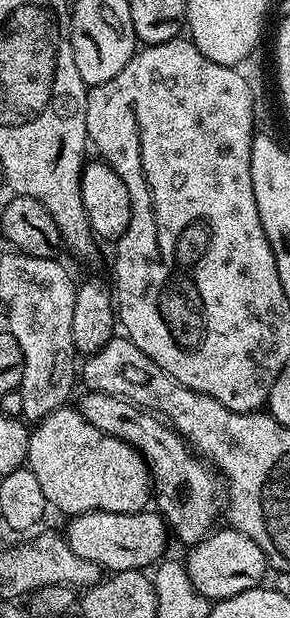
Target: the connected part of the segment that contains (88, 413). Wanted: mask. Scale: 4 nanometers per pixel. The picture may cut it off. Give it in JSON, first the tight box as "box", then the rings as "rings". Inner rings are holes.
{"box":[76,390,218,545],"rings":[[[87,390],[86,396],[76,403],[77,410],[89,423],[104,433],[132,445],[142,453],[150,468],[152,503],[159,515],[166,520],[167,528],[185,545],[193,545],[215,530],[218,519],[217,470],[201,455],[188,446],[185,439],[170,426],[167,420],[153,411],[145,411],[127,399],[108,393]]]}

